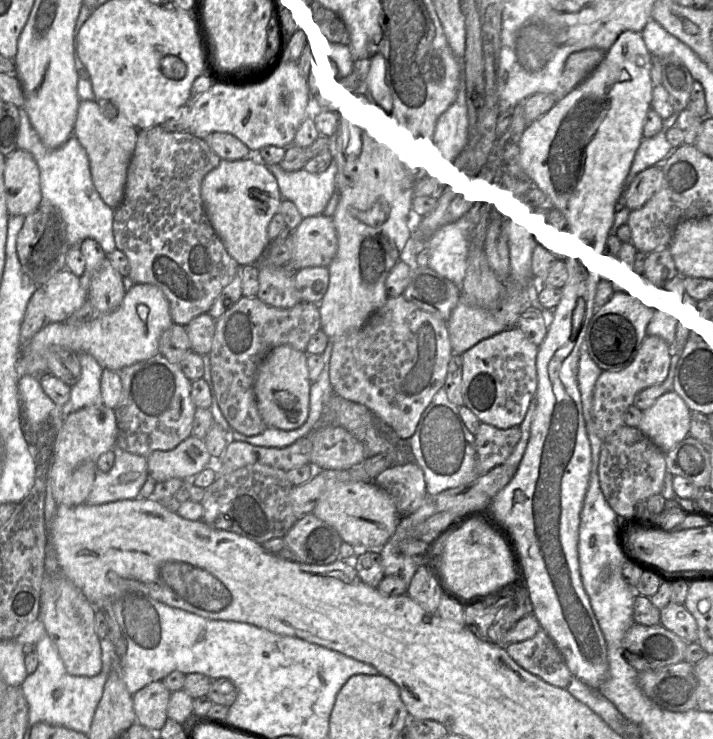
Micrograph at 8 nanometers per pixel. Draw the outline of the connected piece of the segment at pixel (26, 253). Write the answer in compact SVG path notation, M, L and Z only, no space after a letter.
M40 205L35 212L25 216L24 225L17 239L17 255L24 273L38 287L44 287L55 274L66 269L66 256L71 246L64 221L51 206Z

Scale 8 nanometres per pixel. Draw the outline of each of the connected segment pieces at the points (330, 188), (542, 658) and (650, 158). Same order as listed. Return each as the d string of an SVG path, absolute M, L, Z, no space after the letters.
M335 159L324 171L316 173L309 172L305 166L296 171L286 171L279 164L268 168L277 179L282 198L293 201L303 218L323 212L338 189L338 166Z
M543 629L528 640L506 645L505 649L521 668L552 686L566 689L573 678L562 654Z
M675 112L662 122L662 130L652 138L643 138L641 144L636 151L631 168L625 180L625 187L629 186L633 179L645 169L660 165L668 155L673 154L676 150L672 148L667 141L666 132L673 128L679 113Z

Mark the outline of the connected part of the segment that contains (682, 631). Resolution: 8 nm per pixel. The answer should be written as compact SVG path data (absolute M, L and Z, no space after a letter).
M669 603L660 610L660 625L687 643L697 642L697 624L690 612L681 604Z

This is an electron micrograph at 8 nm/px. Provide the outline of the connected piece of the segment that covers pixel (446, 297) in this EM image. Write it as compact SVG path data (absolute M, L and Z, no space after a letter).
M414 264L404 296L419 308L448 321L461 299L461 287L429 265Z

